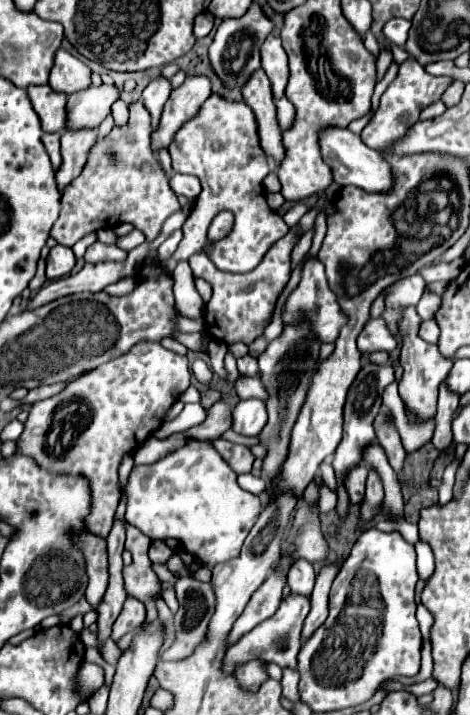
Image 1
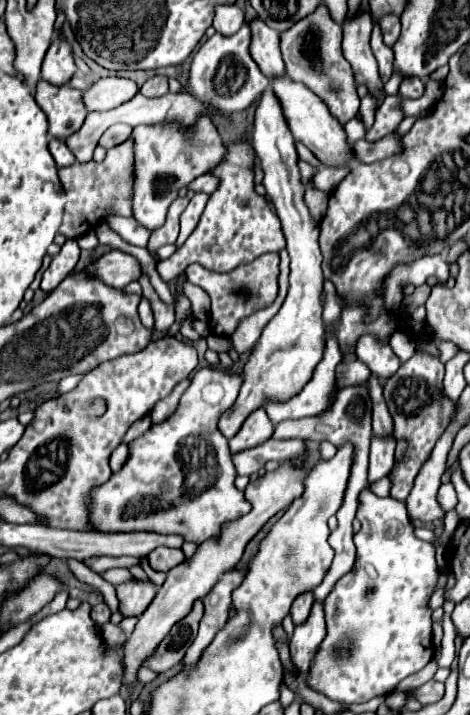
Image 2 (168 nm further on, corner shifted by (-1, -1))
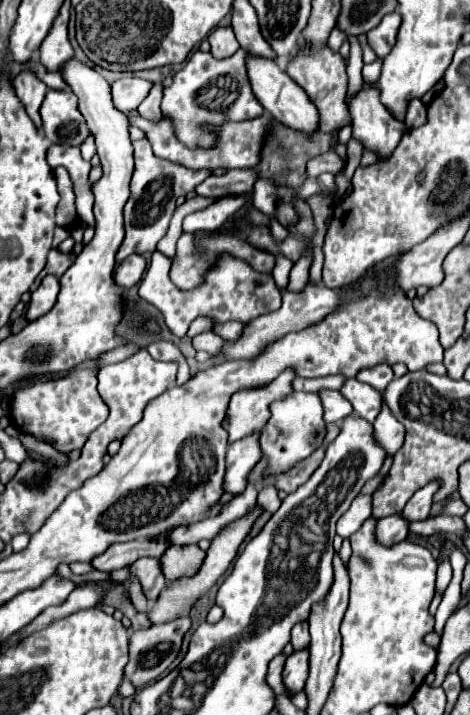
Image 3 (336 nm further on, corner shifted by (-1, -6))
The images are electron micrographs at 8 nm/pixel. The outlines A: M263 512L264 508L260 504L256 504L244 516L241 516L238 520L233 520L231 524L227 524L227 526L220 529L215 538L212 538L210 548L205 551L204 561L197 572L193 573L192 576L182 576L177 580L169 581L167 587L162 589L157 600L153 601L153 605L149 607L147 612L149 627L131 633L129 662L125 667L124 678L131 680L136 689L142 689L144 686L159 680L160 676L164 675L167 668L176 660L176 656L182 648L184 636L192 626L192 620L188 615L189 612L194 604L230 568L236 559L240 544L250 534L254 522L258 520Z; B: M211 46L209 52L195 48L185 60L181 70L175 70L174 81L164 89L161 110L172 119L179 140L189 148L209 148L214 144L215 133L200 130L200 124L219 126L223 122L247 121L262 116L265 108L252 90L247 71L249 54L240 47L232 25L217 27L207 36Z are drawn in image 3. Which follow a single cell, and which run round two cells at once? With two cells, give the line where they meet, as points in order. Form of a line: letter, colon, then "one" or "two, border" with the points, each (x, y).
A: two, border (187, 615), (176, 617), (165, 623), (149, 625)
B: two, border (241, 47), (223, 58), (218, 58), (209, 52)

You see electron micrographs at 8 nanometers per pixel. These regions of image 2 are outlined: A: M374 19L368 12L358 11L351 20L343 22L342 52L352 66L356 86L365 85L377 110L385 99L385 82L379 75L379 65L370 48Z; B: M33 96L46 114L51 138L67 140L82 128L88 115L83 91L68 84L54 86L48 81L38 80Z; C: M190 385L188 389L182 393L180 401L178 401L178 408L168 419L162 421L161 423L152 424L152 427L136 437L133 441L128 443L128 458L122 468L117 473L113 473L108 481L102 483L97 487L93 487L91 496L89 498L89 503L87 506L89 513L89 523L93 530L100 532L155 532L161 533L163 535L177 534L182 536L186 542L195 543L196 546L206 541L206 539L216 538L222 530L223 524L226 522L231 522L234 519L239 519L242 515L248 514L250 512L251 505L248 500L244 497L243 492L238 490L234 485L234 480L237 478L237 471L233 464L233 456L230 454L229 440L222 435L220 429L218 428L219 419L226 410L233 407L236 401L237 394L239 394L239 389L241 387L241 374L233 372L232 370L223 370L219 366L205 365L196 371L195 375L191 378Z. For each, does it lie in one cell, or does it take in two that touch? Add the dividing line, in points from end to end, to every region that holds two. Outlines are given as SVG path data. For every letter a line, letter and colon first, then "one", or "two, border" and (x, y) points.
A: one
B: one
C: one

